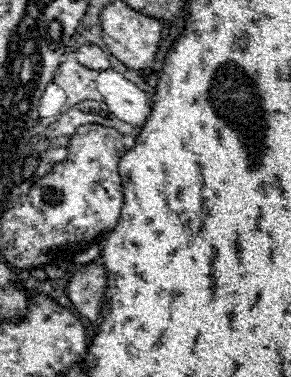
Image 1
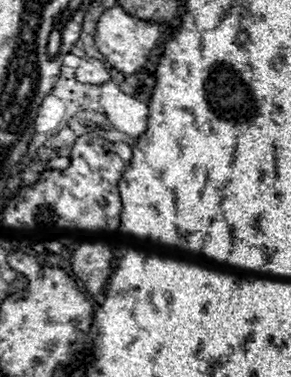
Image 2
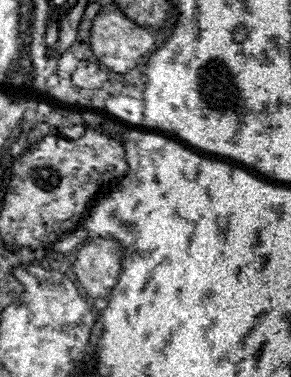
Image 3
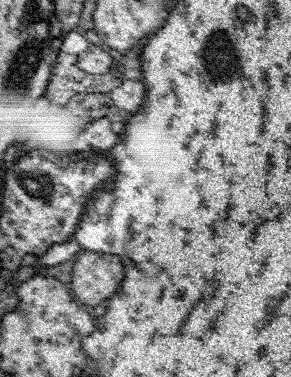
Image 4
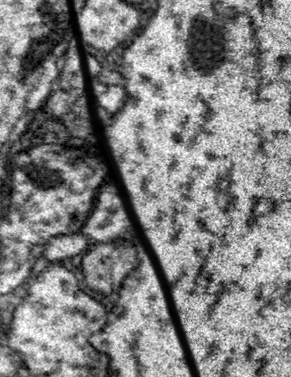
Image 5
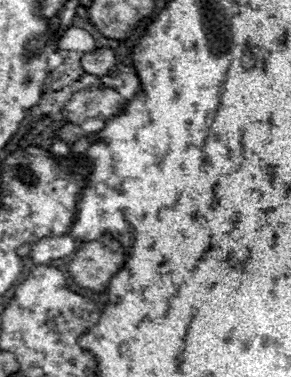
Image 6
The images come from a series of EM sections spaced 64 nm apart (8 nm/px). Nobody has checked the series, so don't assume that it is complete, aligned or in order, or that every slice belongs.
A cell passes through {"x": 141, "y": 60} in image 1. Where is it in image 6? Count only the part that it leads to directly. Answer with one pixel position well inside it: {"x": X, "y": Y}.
{"x": 116, "y": 9}

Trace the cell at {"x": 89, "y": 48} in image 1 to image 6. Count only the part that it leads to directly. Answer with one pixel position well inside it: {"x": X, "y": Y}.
{"x": 100, "y": 62}

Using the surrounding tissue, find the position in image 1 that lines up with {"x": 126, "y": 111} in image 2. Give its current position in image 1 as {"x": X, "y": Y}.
{"x": 128, "y": 97}

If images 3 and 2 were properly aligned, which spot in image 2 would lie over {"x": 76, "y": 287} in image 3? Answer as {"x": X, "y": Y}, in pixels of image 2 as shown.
{"x": 75, "y": 278}

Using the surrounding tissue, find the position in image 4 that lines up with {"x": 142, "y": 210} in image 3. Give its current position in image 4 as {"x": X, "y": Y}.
{"x": 136, "y": 229}

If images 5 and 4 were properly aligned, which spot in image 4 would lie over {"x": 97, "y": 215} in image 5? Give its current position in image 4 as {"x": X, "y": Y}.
{"x": 84, "y": 220}

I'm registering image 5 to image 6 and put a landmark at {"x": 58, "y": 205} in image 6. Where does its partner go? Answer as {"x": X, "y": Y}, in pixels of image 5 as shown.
{"x": 71, "y": 200}

